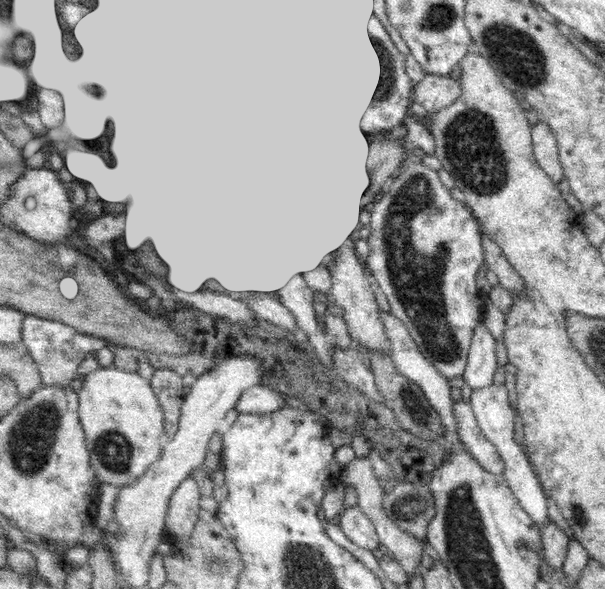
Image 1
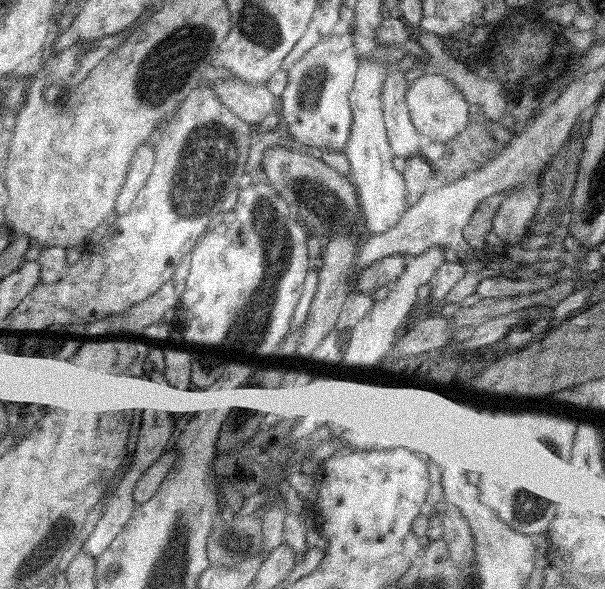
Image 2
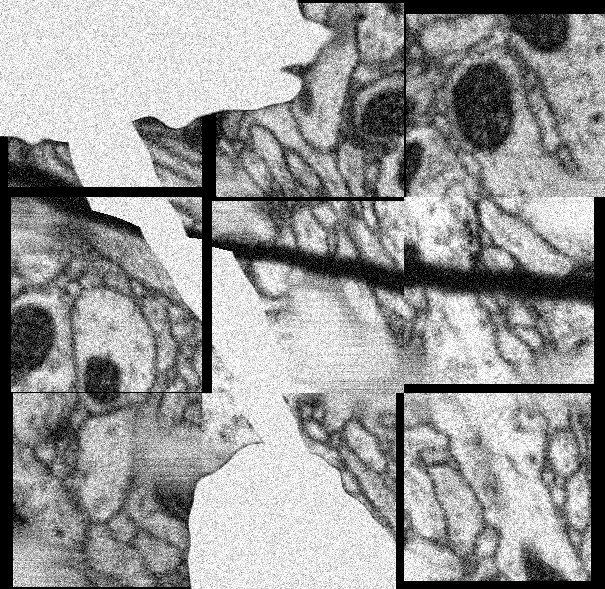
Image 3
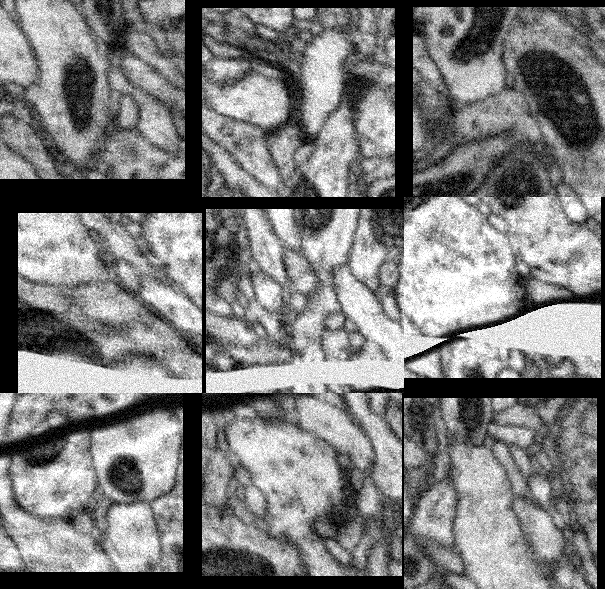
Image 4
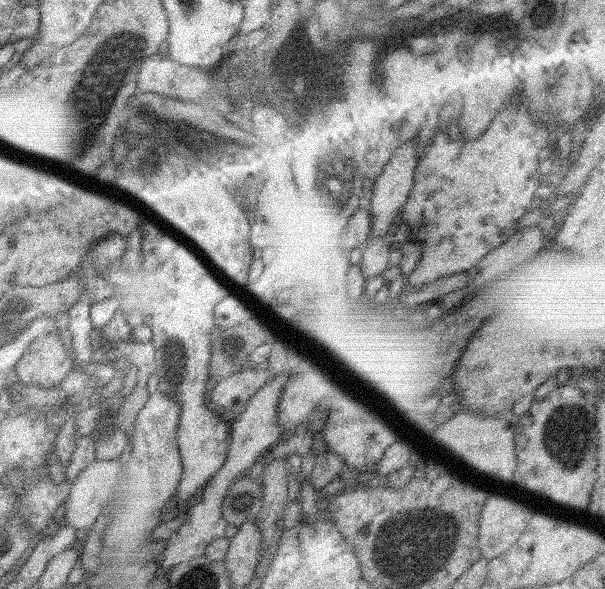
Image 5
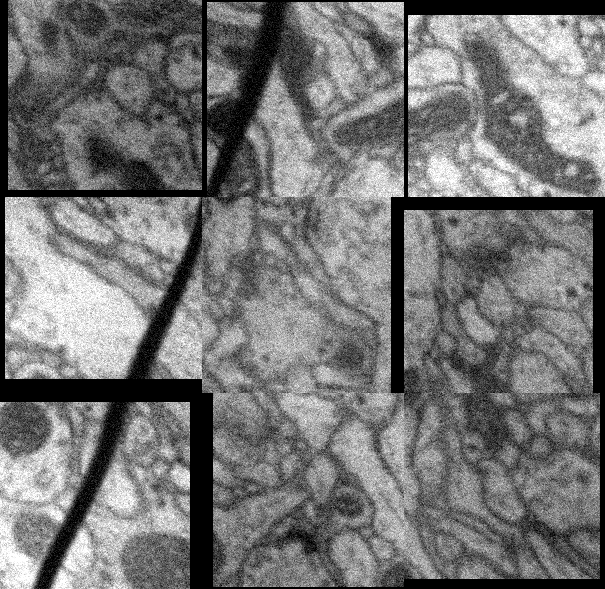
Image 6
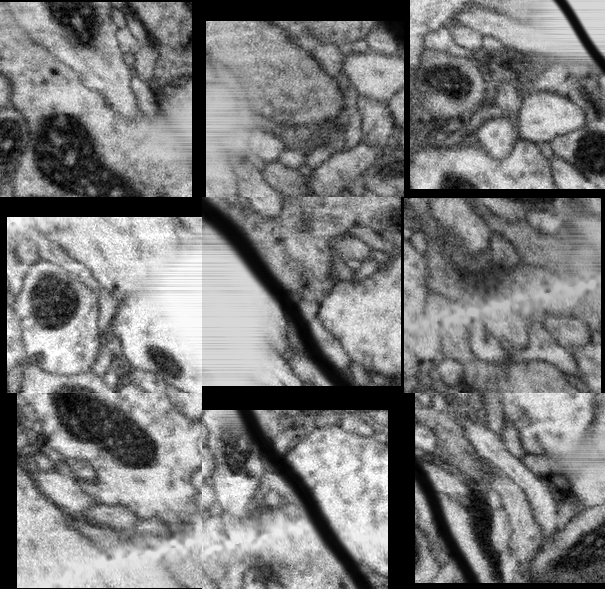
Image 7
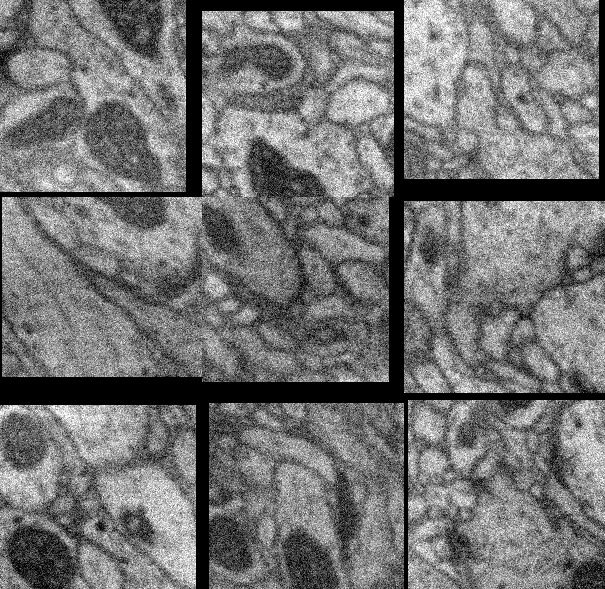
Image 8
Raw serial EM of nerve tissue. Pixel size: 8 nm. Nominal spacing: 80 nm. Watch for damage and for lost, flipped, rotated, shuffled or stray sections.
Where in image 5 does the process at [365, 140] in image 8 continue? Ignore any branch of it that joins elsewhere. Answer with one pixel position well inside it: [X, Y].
[388, 191]

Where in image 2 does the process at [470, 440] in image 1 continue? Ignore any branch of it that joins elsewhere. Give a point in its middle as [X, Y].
[143, 488]

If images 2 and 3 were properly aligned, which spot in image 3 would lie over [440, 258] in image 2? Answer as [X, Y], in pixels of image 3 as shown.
[262, 145]

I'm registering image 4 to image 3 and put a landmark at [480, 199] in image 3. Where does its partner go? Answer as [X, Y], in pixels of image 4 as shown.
[526, 275]

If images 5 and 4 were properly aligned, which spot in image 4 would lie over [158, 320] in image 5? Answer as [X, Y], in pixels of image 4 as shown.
[491, 364]

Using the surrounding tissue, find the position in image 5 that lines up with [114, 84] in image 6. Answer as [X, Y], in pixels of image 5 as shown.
[498, 88]

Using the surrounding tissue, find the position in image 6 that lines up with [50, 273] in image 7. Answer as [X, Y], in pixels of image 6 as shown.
[37, 373]

